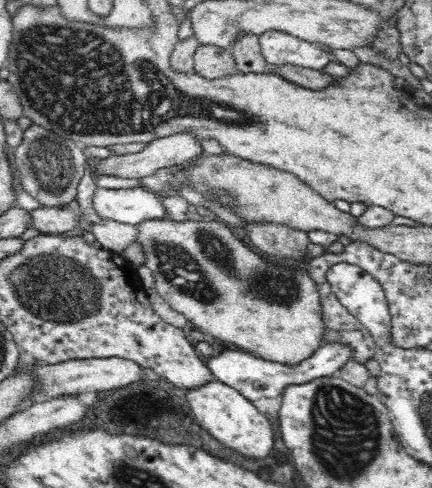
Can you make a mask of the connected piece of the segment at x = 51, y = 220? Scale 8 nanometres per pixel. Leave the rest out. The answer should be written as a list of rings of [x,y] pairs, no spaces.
[[[77,200],[71,202],[65,208],[47,208],[42,210],[33,210],[32,226],[41,230],[41,232],[50,232],[51,234],[61,234],[80,228],[81,210]]]

